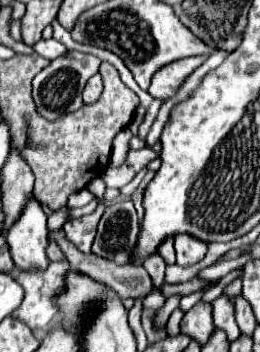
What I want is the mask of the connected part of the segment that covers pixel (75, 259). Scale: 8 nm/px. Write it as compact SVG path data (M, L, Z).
M62 229L58 232L49 232L48 238L54 239L62 249L72 271L88 275L98 283L106 283L110 289L118 293L120 299L130 297L136 301L146 297L154 289L152 279L142 265L114 265L102 257L88 258L80 253L74 244L66 240Z

